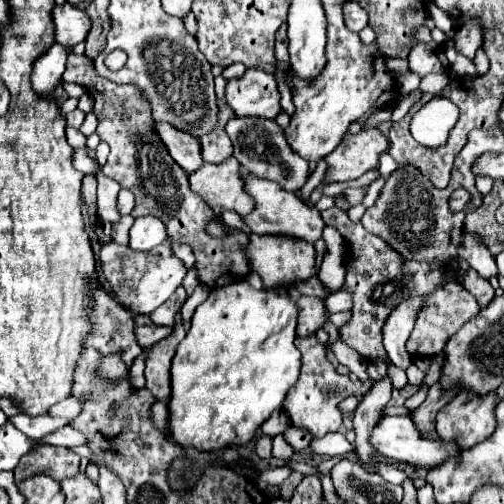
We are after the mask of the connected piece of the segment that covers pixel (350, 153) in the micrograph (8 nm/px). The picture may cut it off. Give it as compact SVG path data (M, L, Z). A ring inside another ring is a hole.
M361 129L357 135L347 133L333 153L325 157L329 169L325 181L351 181L377 169L379 157L389 151L389 139L377 129Z

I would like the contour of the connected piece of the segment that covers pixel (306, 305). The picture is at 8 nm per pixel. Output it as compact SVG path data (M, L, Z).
M299 297L297 299L297 307L299 307L299 325L297 325L297 335L299 337L313 335L325 325L323 299Z

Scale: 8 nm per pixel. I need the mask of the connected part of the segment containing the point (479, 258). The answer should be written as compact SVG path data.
M463 231L463 239L459 243L457 249L459 257L465 259L481 277L491 279L497 273L497 265L495 265L495 257L489 255L489 247L481 247L481 243L477 243L477 239L473 239L473 235L469 235L469 231Z

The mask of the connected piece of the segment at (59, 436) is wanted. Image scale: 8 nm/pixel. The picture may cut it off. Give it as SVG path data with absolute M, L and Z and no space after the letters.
M65 425L65 427L57 429L55 433L47 435L43 439L43 443L63 445L63 447L79 447L79 445L85 445L85 435L81 435L73 425Z

